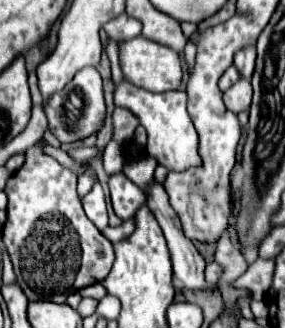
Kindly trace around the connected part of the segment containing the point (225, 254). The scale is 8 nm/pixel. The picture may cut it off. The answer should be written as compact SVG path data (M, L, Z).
M224 233L222 239L218 241L218 247L216 247L216 253L214 253L214 261L222 267L222 277L218 279L218 287L220 287L220 293L222 293L222 297L224 297L228 307L232 305L234 299L252 297L250 290L232 287L232 283L248 269L248 263L244 261L242 253L232 245L228 233Z

